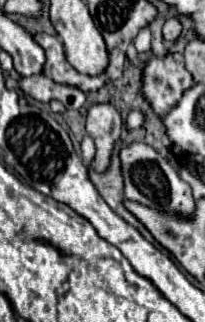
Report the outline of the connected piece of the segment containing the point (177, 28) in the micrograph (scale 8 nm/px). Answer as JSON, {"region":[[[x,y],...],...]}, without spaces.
{"region":[[[172,16],[166,20],[166,24],[162,26],[162,36],[164,40],[178,40],[178,36],[182,34],[182,22],[178,16]]]}

